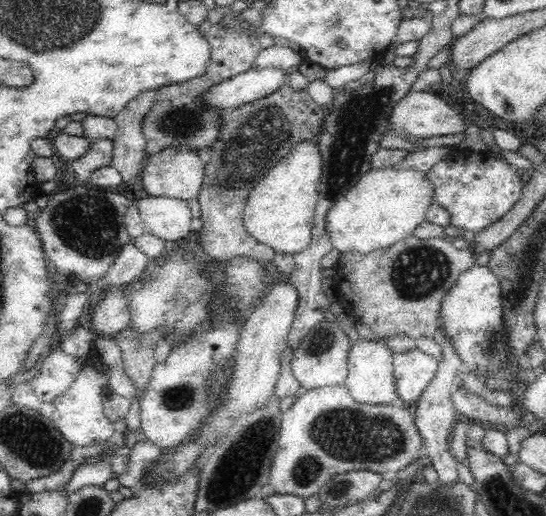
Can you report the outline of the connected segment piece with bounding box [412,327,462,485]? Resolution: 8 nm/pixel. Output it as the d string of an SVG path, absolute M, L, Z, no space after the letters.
M437 327L433 340L440 344L440 348L442 349L442 361L439 362L437 366L434 378L412 406L414 408L415 423L424 442L424 456L428 457L428 460L430 460L442 484L454 485L458 481L458 472L456 464L453 458L451 458L449 443L451 440L450 435L452 435L452 422L454 422L454 416L456 416L457 412L450 400L450 388L454 385L456 369L462 367L462 364L460 357L458 357L456 351L454 351L454 347L450 345L450 341L442 335L440 327Z

